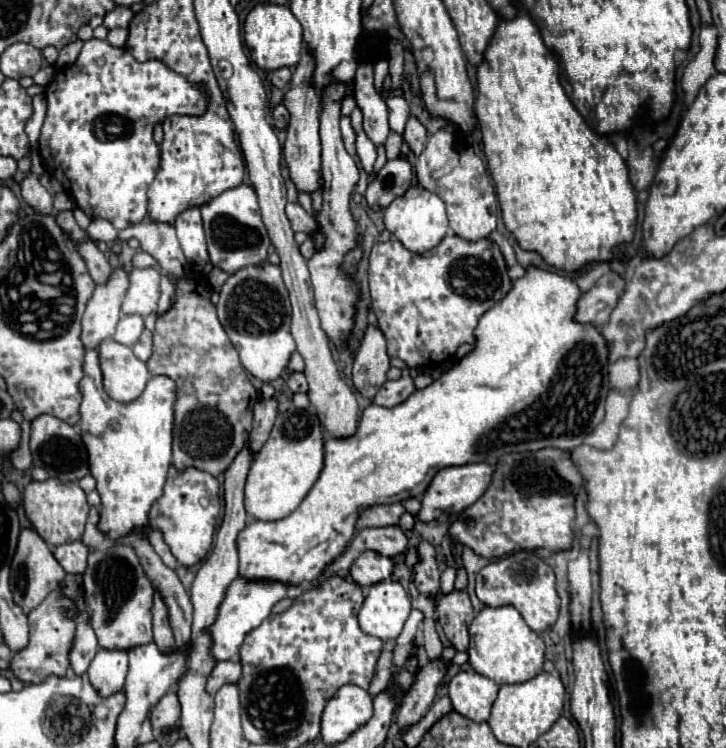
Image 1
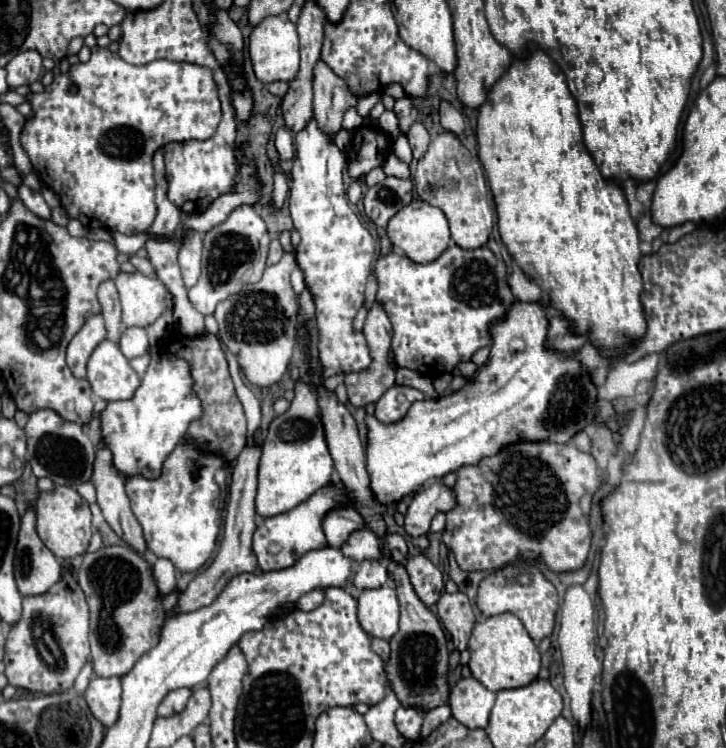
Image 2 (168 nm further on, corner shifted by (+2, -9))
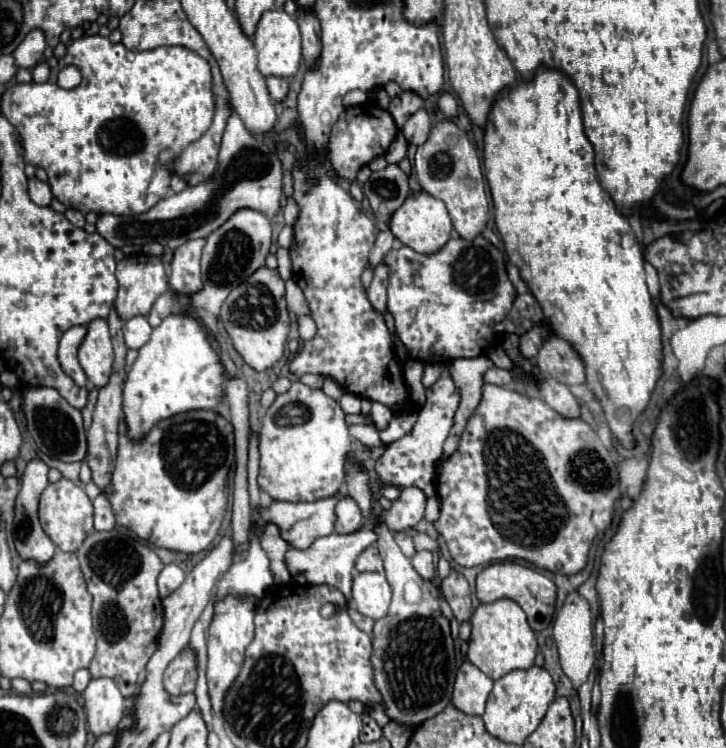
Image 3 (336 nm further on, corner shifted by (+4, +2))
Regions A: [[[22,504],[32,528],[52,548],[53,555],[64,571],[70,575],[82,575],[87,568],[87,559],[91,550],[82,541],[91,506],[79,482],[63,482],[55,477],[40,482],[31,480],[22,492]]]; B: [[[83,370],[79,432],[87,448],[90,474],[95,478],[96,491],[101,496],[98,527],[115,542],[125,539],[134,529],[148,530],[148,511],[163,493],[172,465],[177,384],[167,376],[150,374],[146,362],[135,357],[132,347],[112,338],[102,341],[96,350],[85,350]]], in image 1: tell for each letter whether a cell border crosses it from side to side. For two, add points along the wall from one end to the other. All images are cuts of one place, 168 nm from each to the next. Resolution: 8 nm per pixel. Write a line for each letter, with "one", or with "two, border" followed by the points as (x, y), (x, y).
A: two, border (81, 540), (64, 542), (52, 548)
B: two, border (97, 350), (102, 387), (119, 402), (133, 402), (152, 375)

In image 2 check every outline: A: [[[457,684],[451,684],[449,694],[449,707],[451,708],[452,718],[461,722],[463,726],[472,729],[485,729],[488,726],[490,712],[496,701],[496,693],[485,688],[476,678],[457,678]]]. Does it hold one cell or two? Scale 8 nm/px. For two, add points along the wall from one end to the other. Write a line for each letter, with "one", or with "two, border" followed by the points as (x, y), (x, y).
A: one

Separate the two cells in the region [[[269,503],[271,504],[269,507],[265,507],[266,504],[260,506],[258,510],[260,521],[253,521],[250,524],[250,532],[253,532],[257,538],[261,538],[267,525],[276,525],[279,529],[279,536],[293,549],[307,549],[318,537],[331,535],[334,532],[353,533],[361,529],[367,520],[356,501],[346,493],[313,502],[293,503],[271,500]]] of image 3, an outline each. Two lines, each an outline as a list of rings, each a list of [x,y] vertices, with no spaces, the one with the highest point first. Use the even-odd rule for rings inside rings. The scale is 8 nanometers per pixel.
[[[343,493],[324,499],[318,499],[313,502],[286,502],[271,500],[269,507],[266,504],[260,506],[258,510],[260,521],[250,524],[250,532],[253,532],[257,538],[261,538],[267,525],[276,525],[279,529],[279,536],[286,541],[290,548],[307,549],[318,537],[331,535],[334,533],[335,524],[335,506]]]
[[[343,493],[335,506],[334,532],[339,534],[353,533],[365,524],[365,516],[359,505],[350,495]]]

